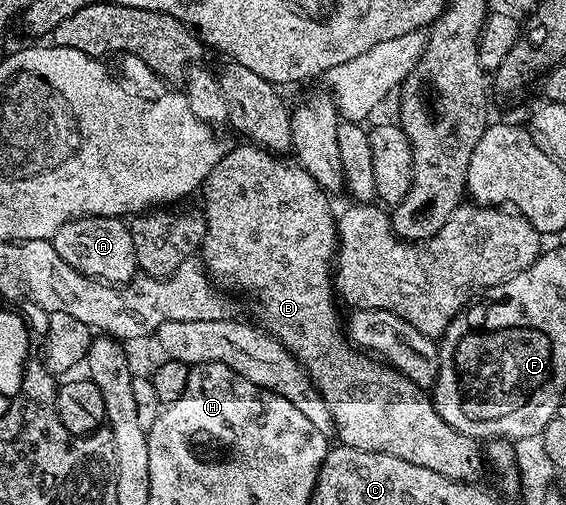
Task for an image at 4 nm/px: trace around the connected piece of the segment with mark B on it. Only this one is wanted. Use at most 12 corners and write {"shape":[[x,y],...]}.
{"shape":[[250,142],[203,183],[203,267],[252,292],[340,445],[478,481],[480,441],[356,348],[332,197]]}

